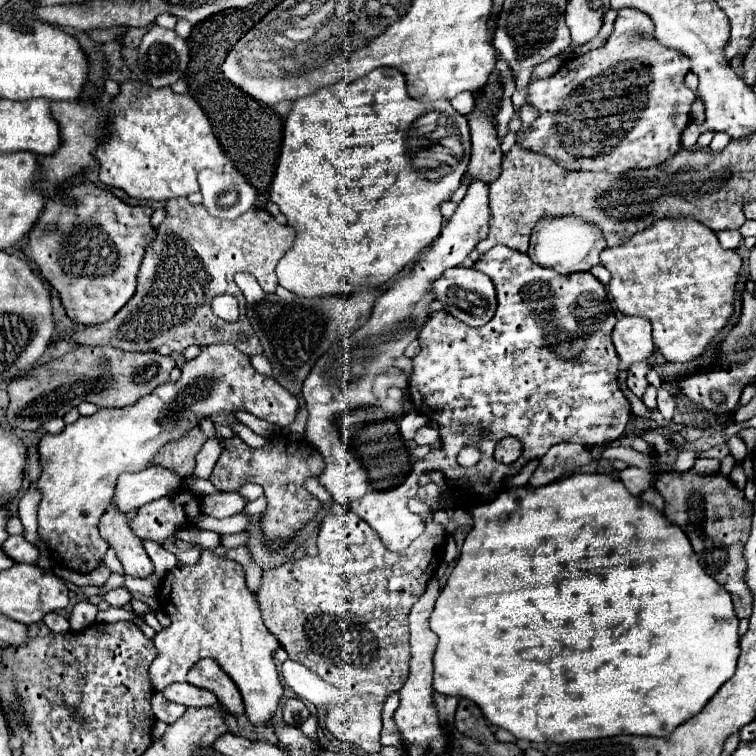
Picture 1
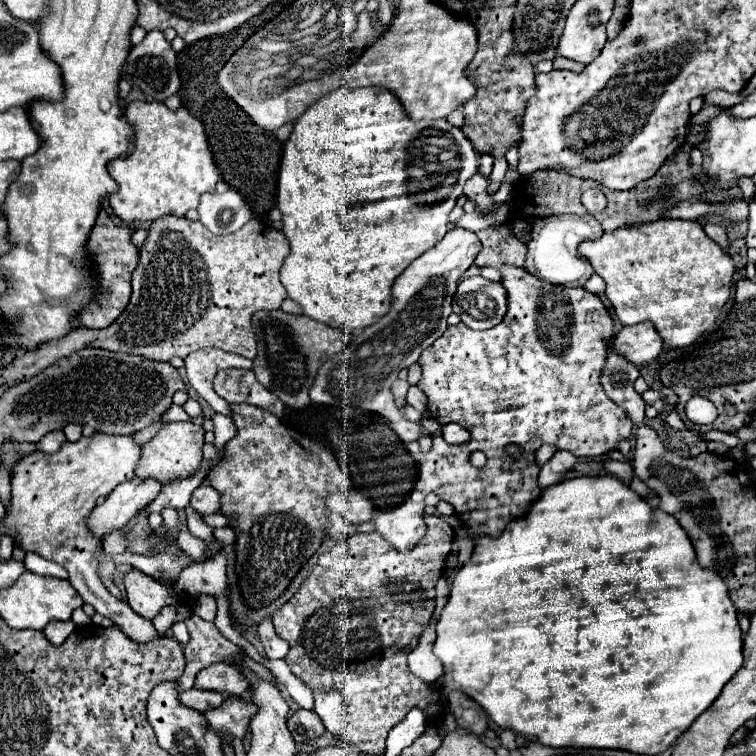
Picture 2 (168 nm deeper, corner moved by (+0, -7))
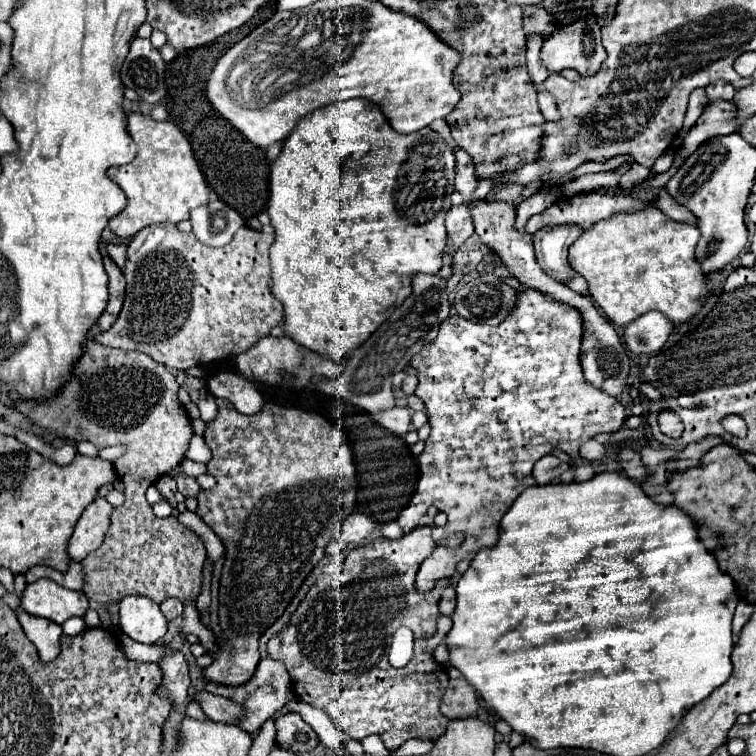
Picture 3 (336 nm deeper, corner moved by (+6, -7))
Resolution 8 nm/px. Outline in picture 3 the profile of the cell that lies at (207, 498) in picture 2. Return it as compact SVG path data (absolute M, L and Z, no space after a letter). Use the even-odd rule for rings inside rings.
M180 465L174 467L174 471L170 473L170 477L176 481L178 491L180 491L184 497L196 497L196 495L200 493L200 485L198 485L198 481L196 481L194 477L190 477L190 475L184 475L182 469L180 469Z

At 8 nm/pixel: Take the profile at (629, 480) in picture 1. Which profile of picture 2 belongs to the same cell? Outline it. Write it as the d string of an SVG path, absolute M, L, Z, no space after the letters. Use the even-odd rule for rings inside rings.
M608 459L606 461L606 471L614 477L618 477L620 481L630 481L634 477L634 469L630 463L624 463L624 461L612 461Z

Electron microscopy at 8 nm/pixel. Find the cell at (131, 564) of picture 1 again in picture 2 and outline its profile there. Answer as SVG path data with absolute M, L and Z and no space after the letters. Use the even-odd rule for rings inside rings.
M130 569L124 575L126 587L126 603L142 617L152 619L164 605L172 605L178 601L174 587L162 585L140 569Z

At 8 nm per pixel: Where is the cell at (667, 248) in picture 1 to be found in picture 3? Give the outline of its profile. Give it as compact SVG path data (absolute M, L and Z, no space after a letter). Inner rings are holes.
M648 205L632 213L614 213L612 217L602 219L586 229L570 245L570 265L586 279L592 299L602 307L614 325L624 327L638 315L644 315L652 309L662 311L674 323L686 323L704 307L708 297L708 279L700 273L700 263L694 259L698 239L700 231L694 225L672 221L660 209Z

